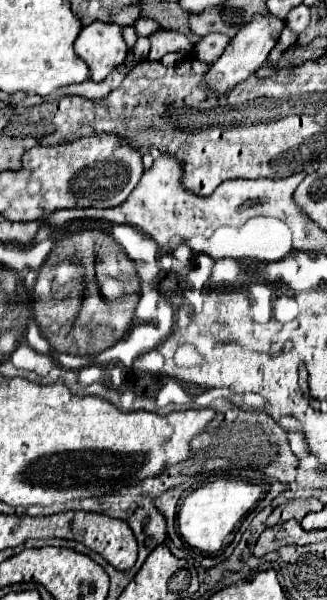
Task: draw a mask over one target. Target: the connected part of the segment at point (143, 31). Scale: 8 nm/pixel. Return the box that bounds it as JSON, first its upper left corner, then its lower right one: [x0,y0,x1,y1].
[135,17,165,35]

